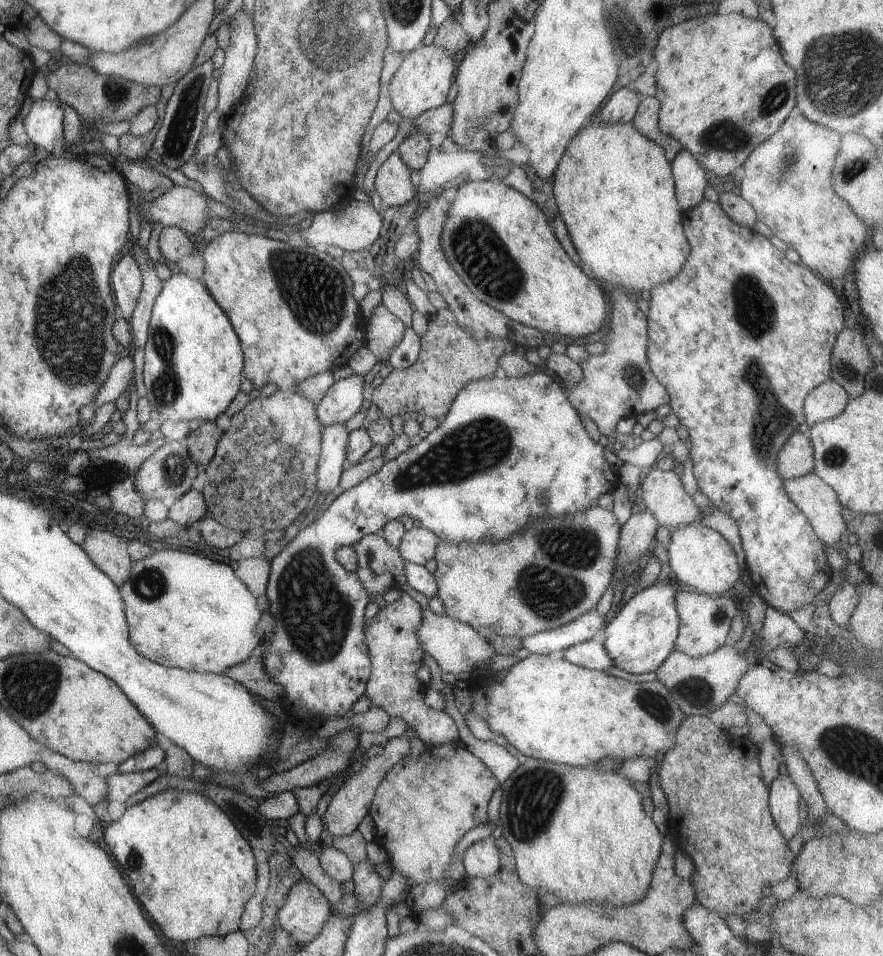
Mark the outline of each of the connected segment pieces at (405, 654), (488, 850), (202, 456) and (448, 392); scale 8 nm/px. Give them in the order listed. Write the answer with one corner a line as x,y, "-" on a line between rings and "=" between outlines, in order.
406,589
402,591
397,601
388,603
385,609
381,608
375,618
372,617
367,622
365,641
369,648
372,672
367,682
365,696
370,699
370,708
380,707
390,717
398,716
403,718
408,728
414,729
426,746
442,746
443,744
460,740
460,734
458,733
456,722
445,711
432,710
424,704
425,690
428,686
424,685
416,677
415,673
423,665
422,656
424,656
424,651
417,637
417,630
420,628
422,621
423,610
418,601
=
489,835
464,852
463,865
467,876
492,878
501,869
501,854
496,839
=
205,421
184,438
190,456
197,464
205,468
208,466
223,434
224,432
216,425
215,421
=
448,307
443,308
428,317
428,329
421,337
418,360
408,368
394,369
380,386
371,388
368,396
386,419
395,414
419,412
419,419
432,416
441,420
448,414
452,401
466,384
492,377
499,366
499,358
514,350
519,350
518,346
508,339
476,338
456,322
454,313

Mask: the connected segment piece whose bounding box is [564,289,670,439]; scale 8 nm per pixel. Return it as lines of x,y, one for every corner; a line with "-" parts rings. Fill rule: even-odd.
619,289
611,296
612,320
608,332
606,352
602,356
590,355
579,365
584,378
578,383
565,383
567,398
579,414
586,414
598,426
601,434
613,437
615,426
620,418
637,417
668,404
667,390
654,376
648,364
647,354
647,317
638,309
636,296

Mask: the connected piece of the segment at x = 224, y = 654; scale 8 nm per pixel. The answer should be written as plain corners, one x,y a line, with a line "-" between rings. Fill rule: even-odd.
163,549
136,561
128,580
118,588
129,624
129,641
143,657
159,665
222,674
234,665
243,663
264,640
256,631
256,624
262,618
263,610
260,608
264,602
256,600
244,582
236,576
235,570
224,562
182,550

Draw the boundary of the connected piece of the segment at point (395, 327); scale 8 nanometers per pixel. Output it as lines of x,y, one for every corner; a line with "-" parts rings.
380,303
365,326
365,344
380,359
388,357
402,340
407,326

